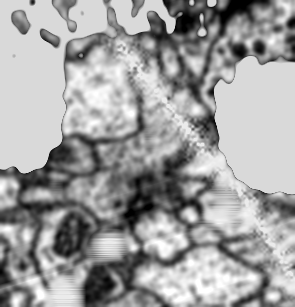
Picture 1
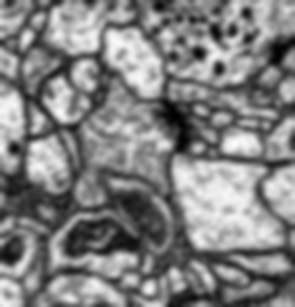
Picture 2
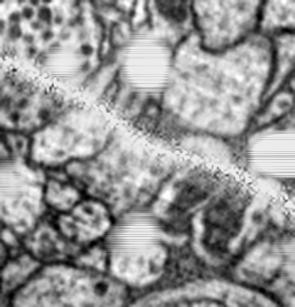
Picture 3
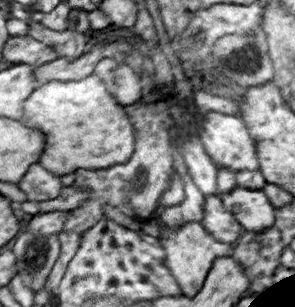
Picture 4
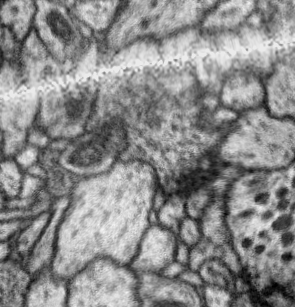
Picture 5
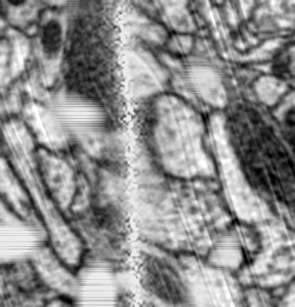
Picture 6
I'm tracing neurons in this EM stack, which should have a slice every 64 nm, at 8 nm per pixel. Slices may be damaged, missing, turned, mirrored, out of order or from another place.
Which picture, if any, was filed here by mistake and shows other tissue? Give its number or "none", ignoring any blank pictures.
6

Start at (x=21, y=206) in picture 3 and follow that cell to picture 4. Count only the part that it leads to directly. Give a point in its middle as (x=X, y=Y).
(x=223, y=287)

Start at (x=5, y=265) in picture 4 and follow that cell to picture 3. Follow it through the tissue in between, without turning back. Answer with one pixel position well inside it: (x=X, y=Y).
(x=125, y=1)

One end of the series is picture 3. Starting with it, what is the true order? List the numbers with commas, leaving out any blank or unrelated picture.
3, 2, 5, 1, 4

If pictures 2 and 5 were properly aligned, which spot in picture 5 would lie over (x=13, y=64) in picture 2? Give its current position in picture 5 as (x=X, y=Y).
(x=233, y=19)

